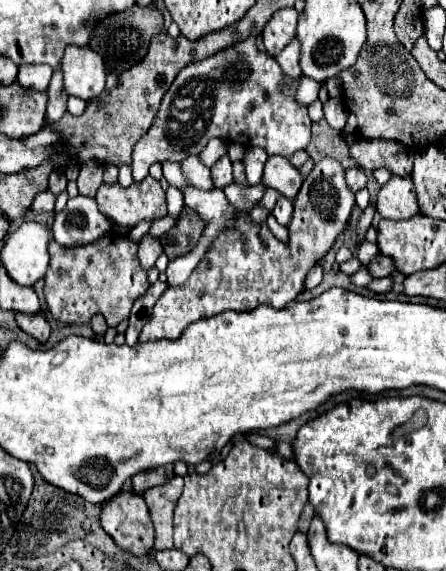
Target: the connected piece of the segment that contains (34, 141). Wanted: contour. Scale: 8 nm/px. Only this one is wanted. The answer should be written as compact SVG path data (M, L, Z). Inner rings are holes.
M44 126L38 134L34 134L32 138L22 138L22 142L26 144L26 146L48 146L48 144L54 144L56 140L60 138L60 134L56 132L56 130L52 130L52 128L48 128L48 126Z

